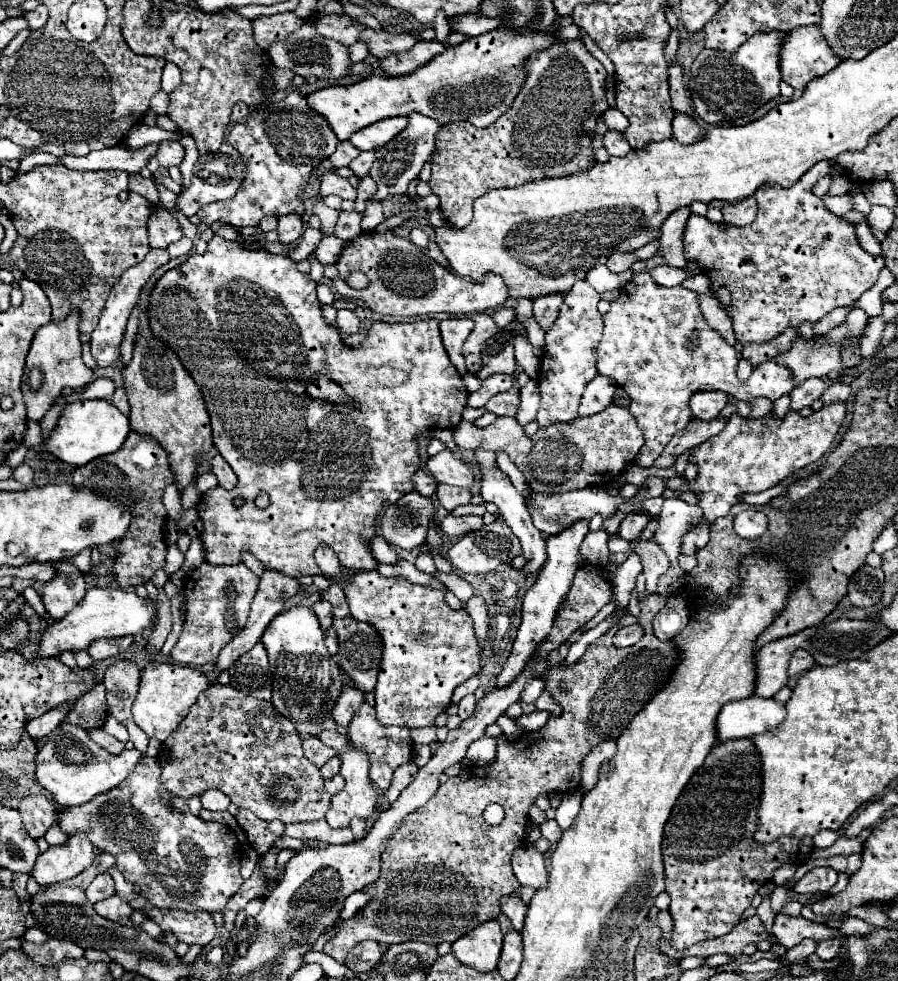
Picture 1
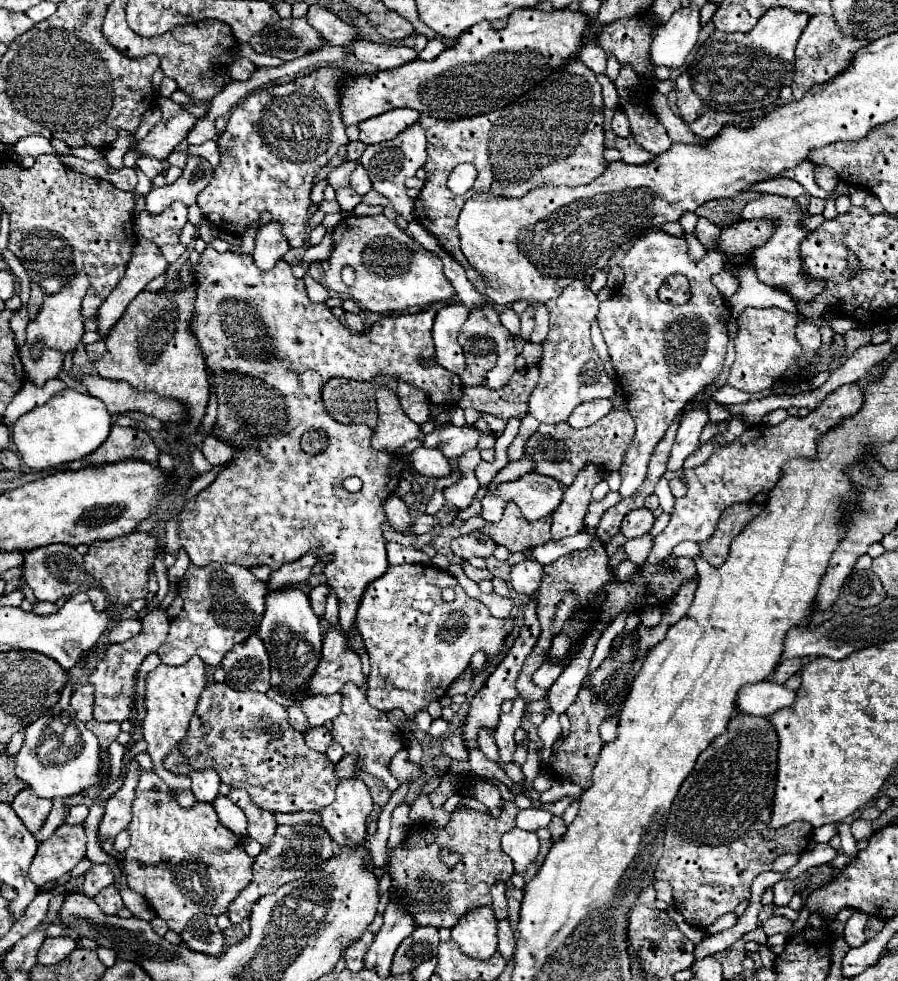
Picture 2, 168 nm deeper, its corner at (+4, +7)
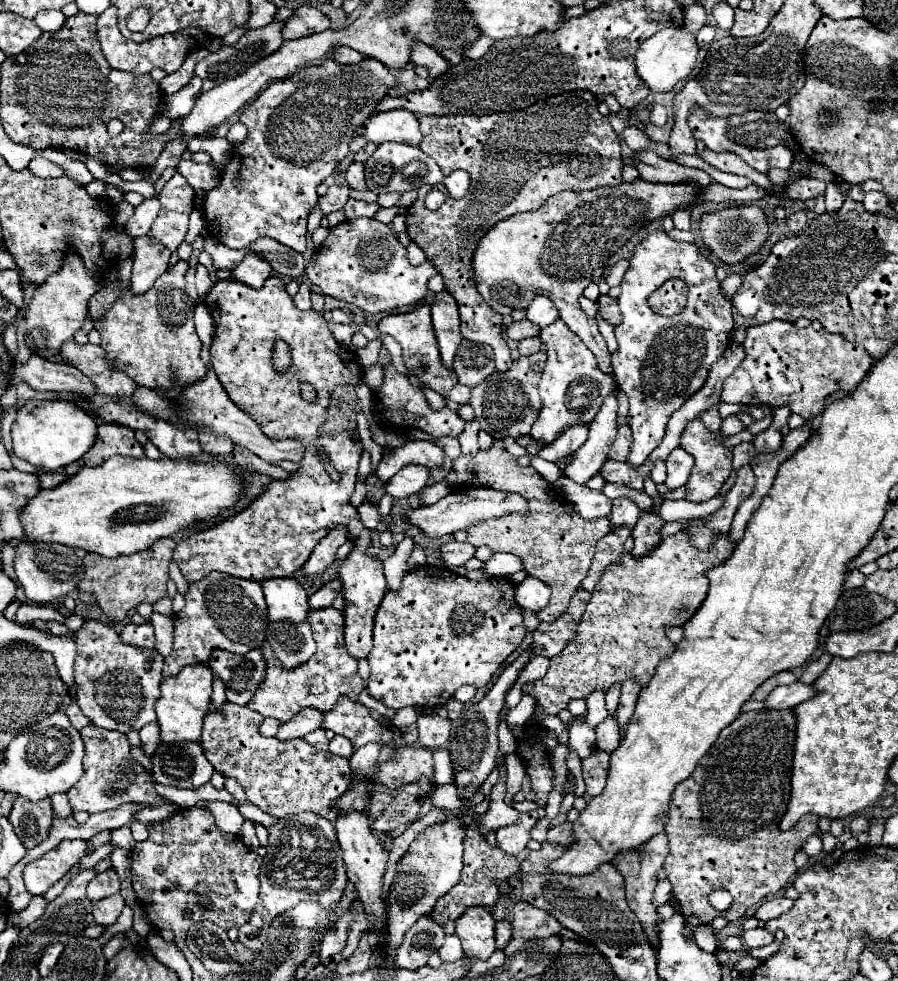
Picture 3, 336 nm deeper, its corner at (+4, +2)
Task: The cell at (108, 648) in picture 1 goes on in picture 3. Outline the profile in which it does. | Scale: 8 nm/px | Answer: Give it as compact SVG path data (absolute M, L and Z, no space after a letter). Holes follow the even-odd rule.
M127 623L123 627L123 631L119 633L123 643L135 645L135 647L145 647L145 649L153 649L155 647L155 635L153 635L153 627L151 623L143 623L143 625L135 625L135 623Z

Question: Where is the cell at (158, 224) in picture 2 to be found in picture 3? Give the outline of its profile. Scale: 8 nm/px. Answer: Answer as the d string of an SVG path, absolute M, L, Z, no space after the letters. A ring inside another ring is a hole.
M175 173L159 193L161 211L147 237L163 243L169 251L175 251L185 241L189 213L193 211L193 197L193 187Z

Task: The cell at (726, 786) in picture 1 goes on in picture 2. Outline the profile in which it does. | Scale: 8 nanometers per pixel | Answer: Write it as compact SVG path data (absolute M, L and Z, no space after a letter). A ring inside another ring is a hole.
M735 714L729 722L729 728L717 736L709 748L705 748L699 758L697 758L697 764L693 768L693 772L685 778L685 782L681 784L679 788L679 794L671 806L671 814L669 814L669 826L667 826L667 832L665 832L665 846L663 846L663 856L657 864L657 870L655 870L655 878L661 878L661 880L667 880L671 886L673 886L673 900L675 900L675 910L679 910L683 914L683 918L695 926L695 928L701 928L705 930L707 926L711 926L719 916L727 914L727 912L733 912L735 906L743 900L749 900L751 898L751 884L755 880L755 876L759 876L761 872L767 872L767 870L773 870L773 860L777 856L783 856L783 854L801 854L807 850L807 842L811 840L811 830L813 826L809 822L795 821L786 827L778 830L771 830L767 826L767 822L771 820L771 790L775 790L775 770L777 770L777 750L779 750L779 738L775 738L775 728L771 726L769 718L751 718L751 714Z

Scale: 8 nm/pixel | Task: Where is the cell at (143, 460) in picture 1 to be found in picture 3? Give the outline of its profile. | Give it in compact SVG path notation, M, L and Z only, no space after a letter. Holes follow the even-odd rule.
M99 425L97 431L97 443L91 451L87 451L87 455L83 455L83 459L71 463L65 467L65 473L71 477L75 475L81 467L85 465L101 465L103 461L107 461L113 455L125 455L125 457L143 457L145 449L143 445L135 439L133 429L123 427L123 425Z

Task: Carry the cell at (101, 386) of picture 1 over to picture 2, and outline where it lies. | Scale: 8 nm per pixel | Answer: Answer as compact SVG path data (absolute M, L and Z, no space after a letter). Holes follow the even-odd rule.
M49 380L49 382L45 382L45 386L35 386L33 382L25 382L23 386L21 386L21 390L19 390L19 394L11 400L11 404L7 406L7 410L5 410L5 422L7 424L15 424L15 420L21 416L21 414L25 414L25 412L29 412L29 410L33 410L33 408L37 408L37 406L43 406L45 402L49 402L59 390L65 390L65 384L61 382L61 380Z

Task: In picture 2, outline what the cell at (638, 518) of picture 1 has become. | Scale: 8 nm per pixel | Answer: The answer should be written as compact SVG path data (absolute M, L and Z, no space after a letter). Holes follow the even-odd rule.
M647 508L631 510L621 524L621 532L627 538L639 538L653 528L653 522L655 522L655 516L653 516L651 510L647 510Z

